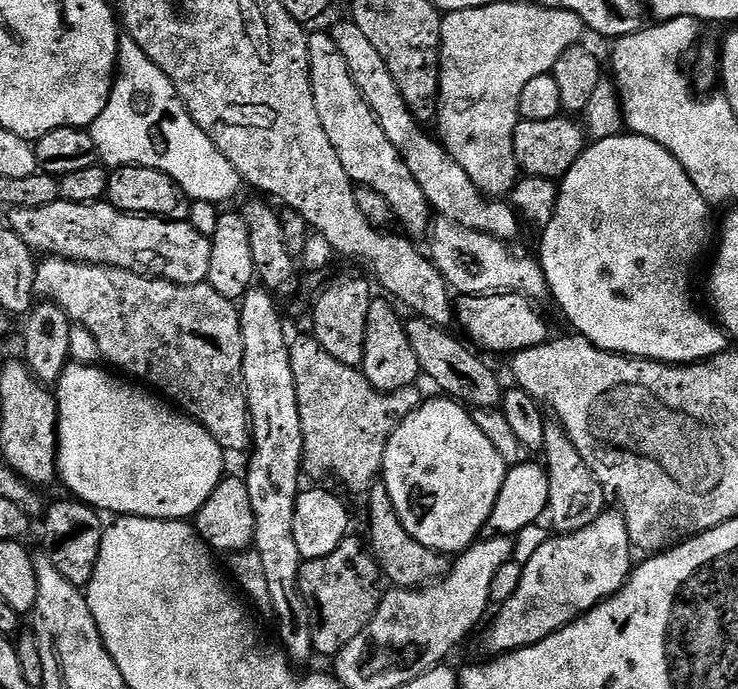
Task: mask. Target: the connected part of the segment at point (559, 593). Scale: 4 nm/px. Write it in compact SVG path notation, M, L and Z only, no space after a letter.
M606 510L594 523L577 532L553 535L523 565L518 590L495 609L496 617L494 612L492 625L488 628L489 650L492 654L503 654L542 642L542 638L562 630L579 616L584 616L601 600L610 599L628 581L634 567L632 552L634 553L634 545L626 530L626 522L616 510Z

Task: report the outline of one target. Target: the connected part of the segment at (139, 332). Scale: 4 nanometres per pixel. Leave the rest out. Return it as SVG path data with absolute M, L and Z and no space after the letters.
M50 256L36 265L36 294L41 301L52 301L66 310L73 324L86 326L86 330L98 338L101 357L109 360L107 363L117 373L143 382L149 389L167 398L184 415L198 421L219 442L225 453L240 452L243 448L245 451L249 447L240 310L233 301L222 298L218 290L206 282L175 284L169 280L158 280L155 276L139 276L130 270L107 268L101 264L79 264L76 260Z

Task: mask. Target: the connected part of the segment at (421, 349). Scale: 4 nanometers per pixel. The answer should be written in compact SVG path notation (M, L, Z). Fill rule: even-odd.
M420 317L409 319L405 323L407 337L418 357L421 373L427 376L443 391L443 395L459 400L471 407L491 408L499 407L503 399L504 388L495 372L478 356L473 349L468 350L460 341L456 340L447 329L437 327Z

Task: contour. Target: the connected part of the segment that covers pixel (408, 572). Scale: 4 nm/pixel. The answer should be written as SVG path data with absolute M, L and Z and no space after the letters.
M383 482L372 485L371 490L366 493L366 500L368 500L369 536L367 539L370 541L370 551L376 558L376 565L380 568L383 579L387 583L389 580L389 585L397 588L422 588L426 584L439 580L441 576L450 571L452 560L445 553L430 550L426 546L422 546L422 542L418 542L418 538L410 538L406 526L402 526L402 522L398 518L398 510L394 510L394 502L390 502L390 494Z

